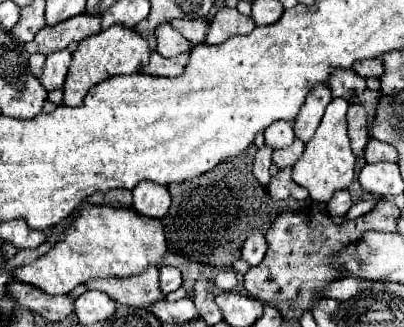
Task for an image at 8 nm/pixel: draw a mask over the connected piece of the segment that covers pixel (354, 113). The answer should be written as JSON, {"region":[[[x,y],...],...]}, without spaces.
{"region":[[[352,104],[348,108],[348,136],[354,156],[362,158],[364,146],[368,142],[368,124],[366,124],[366,112],[364,108],[360,108],[360,104]]]}

